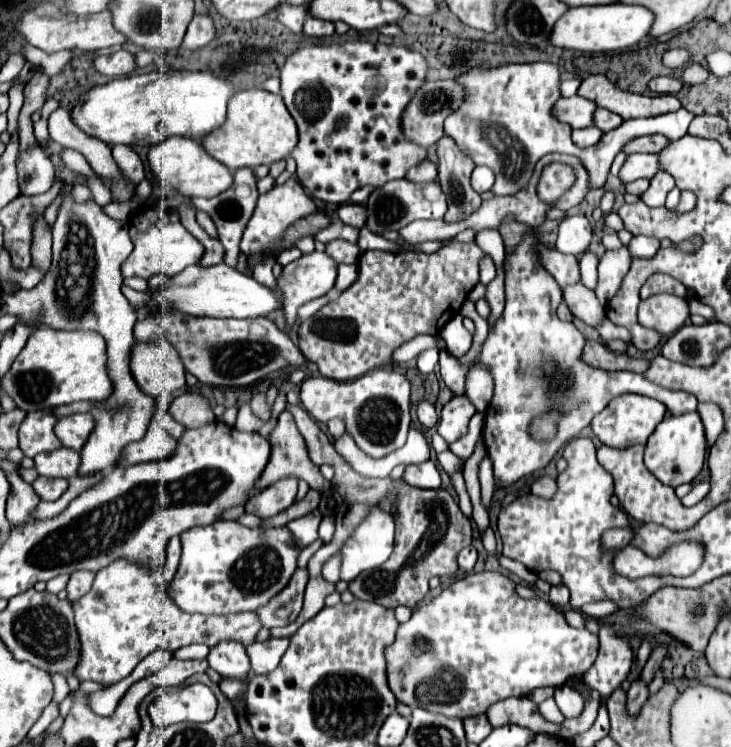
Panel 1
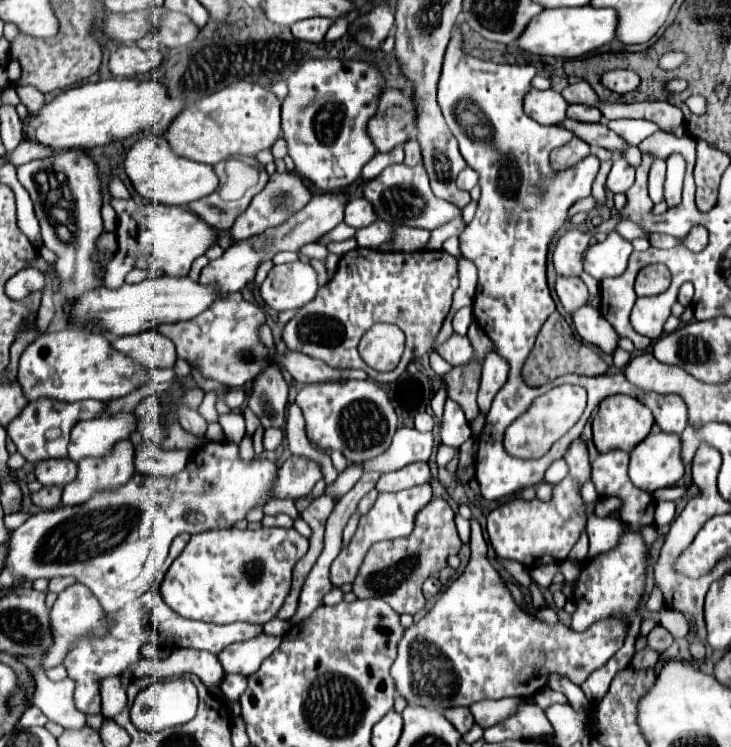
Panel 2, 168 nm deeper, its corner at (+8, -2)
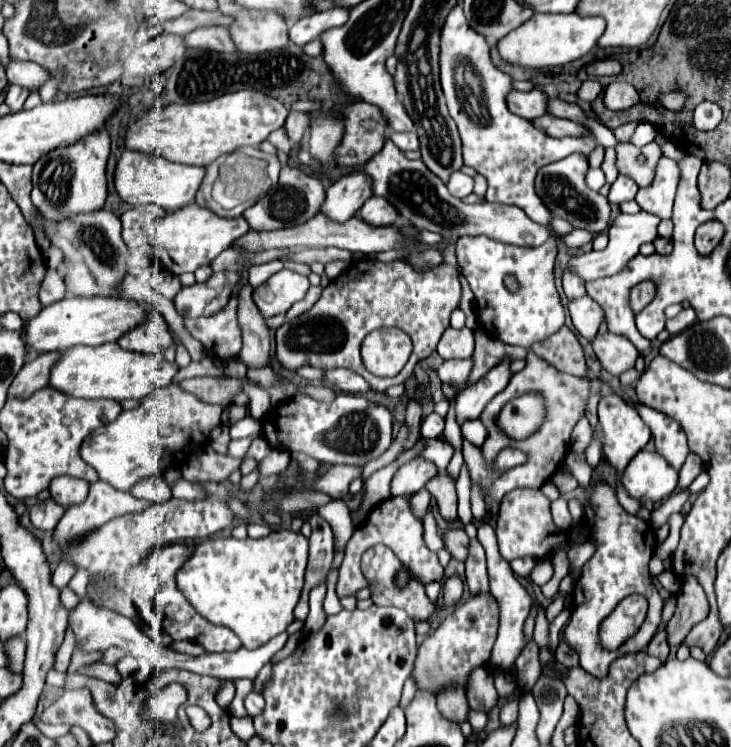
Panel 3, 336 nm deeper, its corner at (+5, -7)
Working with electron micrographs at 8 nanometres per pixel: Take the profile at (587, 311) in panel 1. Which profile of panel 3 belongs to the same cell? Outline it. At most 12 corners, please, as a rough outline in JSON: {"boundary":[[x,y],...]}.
{"boundary":[[614,333],[592,339],[596,357],[620,377],[640,357],[626,337]]}

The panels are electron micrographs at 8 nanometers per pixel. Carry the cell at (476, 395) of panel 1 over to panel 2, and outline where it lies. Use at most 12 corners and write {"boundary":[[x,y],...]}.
{"boundary":[[453,334],[437,352],[451,366],[475,356],[469,338]]}

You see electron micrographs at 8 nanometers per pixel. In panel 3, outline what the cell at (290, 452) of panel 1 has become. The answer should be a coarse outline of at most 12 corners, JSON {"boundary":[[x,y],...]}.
{"boundary":[[252,287],[238,291],[240,359],[248,367],[270,363],[266,321]]}

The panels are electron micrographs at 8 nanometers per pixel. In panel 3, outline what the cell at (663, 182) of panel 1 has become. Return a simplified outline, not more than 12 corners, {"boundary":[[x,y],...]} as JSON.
{"boundary":[[662,155],[652,183],[638,189],[636,203],[670,219],[678,165]]}

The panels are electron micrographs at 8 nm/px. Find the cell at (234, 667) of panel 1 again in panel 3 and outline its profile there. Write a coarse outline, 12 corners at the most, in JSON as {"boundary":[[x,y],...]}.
{"boundary":[[250,693],[246,697],[246,711],[258,717],[264,709],[264,697]]}

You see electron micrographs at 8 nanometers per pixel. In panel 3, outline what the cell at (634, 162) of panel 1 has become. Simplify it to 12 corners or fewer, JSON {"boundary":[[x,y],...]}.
{"boundary":[[620,175],[610,189],[610,203],[636,197],[638,185]]}

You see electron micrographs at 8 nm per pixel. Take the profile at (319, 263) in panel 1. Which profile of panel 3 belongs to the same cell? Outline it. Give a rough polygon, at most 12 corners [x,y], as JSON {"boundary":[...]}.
{"boundary":[[290,269],[254,289],[264,319],[304,299],[308,277]]}

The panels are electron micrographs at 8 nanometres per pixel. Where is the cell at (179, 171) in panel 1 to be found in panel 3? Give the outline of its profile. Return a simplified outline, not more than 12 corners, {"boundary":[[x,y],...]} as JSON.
{"boundary":[[124,151],[124,203],[176,211],[194,203],[204,167]]}

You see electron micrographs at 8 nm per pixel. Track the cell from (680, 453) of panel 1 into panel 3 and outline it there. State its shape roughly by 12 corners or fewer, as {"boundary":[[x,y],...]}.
{"boundary":[[644,449],[620,483],[628,495],[658,503],[674,493],[678,471]]}

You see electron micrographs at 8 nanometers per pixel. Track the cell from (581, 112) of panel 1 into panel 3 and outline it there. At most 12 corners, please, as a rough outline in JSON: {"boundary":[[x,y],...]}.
{"boundary":[[510,91],[506,105],[514,115],[546,115],[546,93]]}

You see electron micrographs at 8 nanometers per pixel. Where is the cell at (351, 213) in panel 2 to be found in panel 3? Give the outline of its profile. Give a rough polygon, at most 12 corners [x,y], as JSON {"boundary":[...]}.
{"boundary":[[370,197],[358,215],[372,225],[392,225],[400,217],[382,197]]}

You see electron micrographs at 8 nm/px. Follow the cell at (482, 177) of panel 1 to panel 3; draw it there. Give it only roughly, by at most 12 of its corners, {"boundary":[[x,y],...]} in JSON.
{"boundary":[[454,171],[446,187],[462,199],[472,193],[474,181],[462,171]]}

